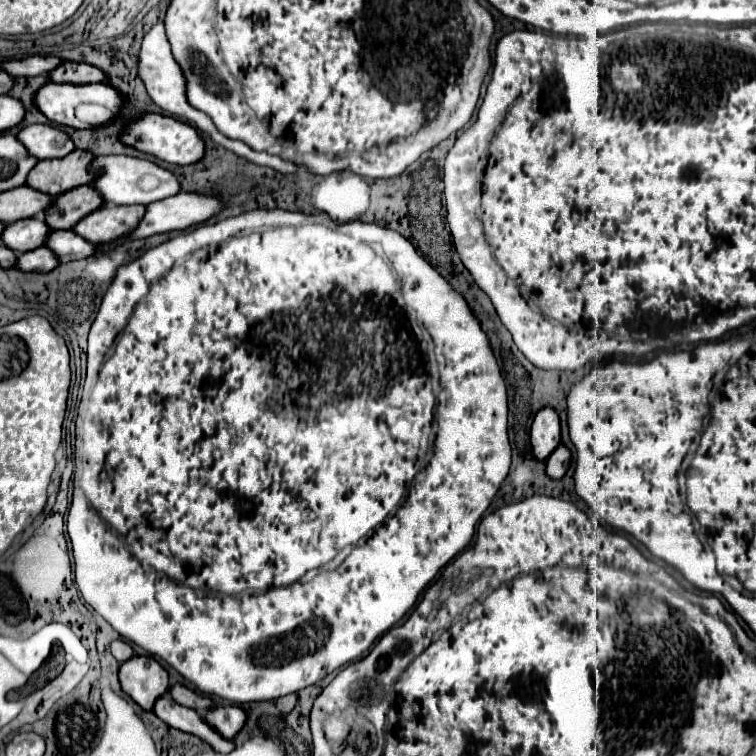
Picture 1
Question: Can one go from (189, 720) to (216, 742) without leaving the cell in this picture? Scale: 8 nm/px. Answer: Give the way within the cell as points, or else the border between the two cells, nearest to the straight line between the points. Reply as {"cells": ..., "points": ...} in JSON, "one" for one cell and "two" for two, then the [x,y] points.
{"cells":"one","points":[[202,730]]}

